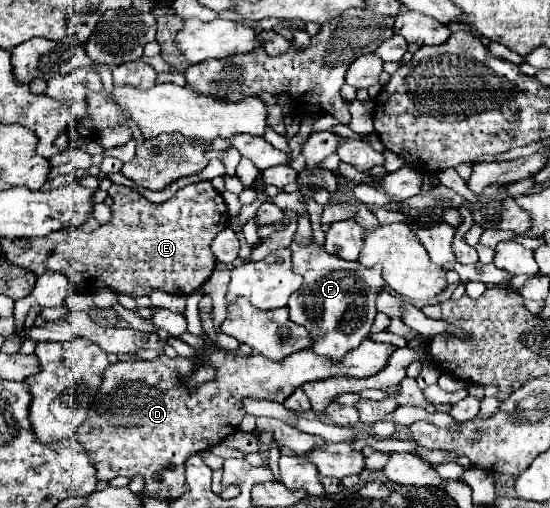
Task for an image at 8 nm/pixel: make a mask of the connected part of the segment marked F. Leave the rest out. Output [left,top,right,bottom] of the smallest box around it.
[288,238,386,360]

